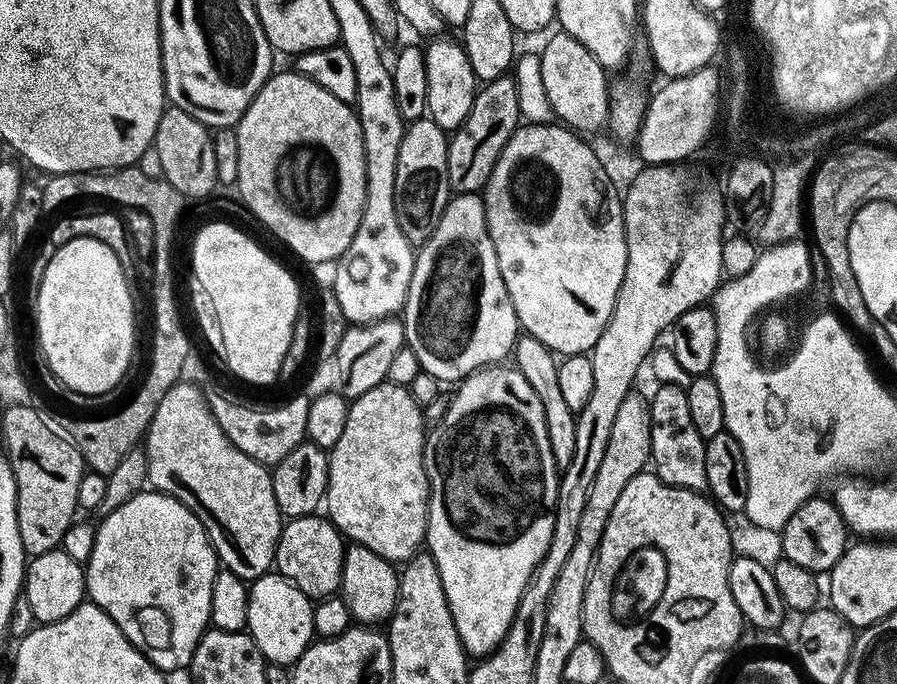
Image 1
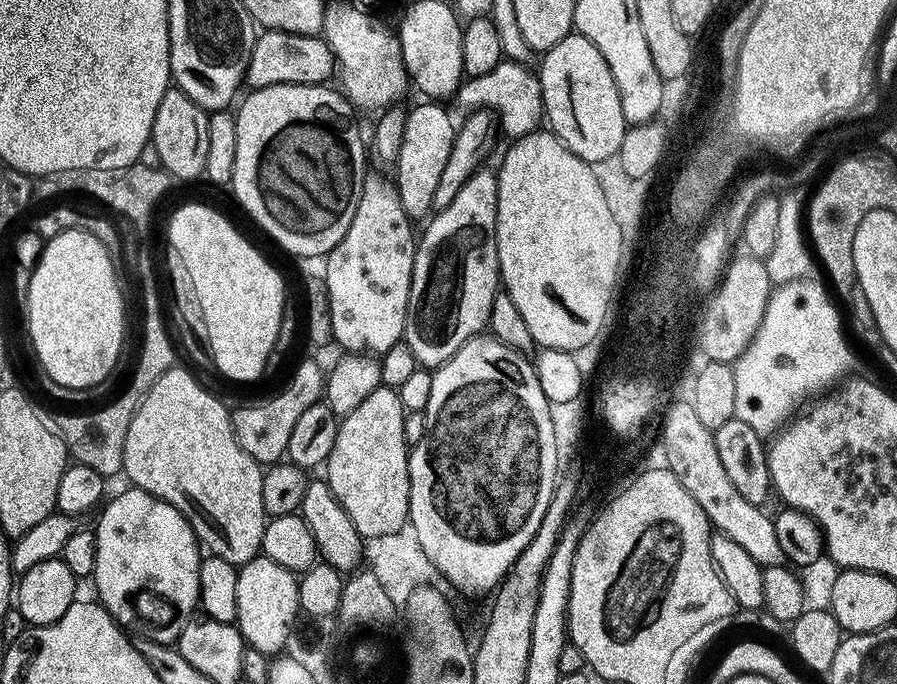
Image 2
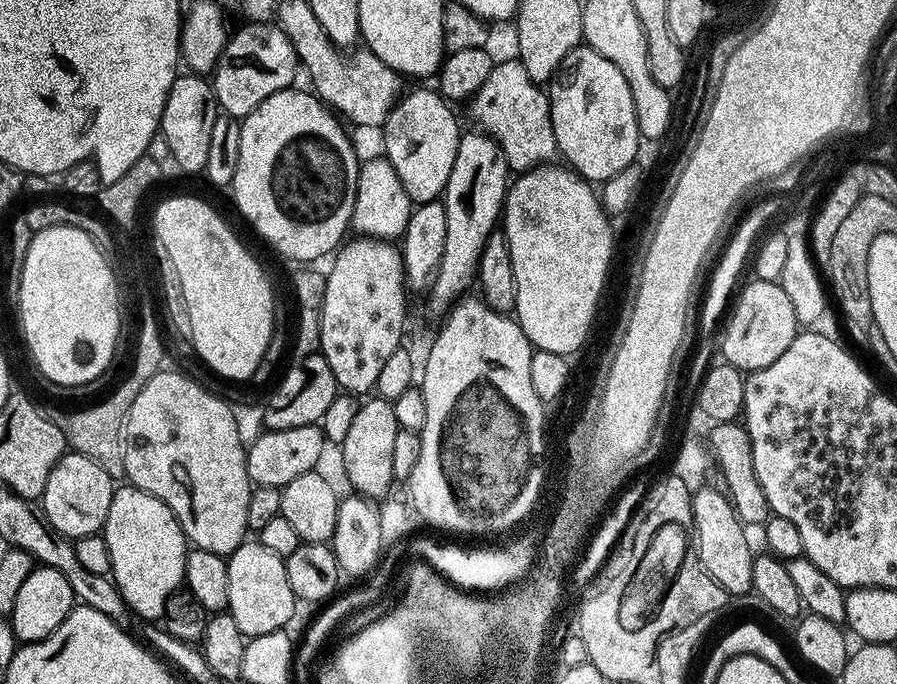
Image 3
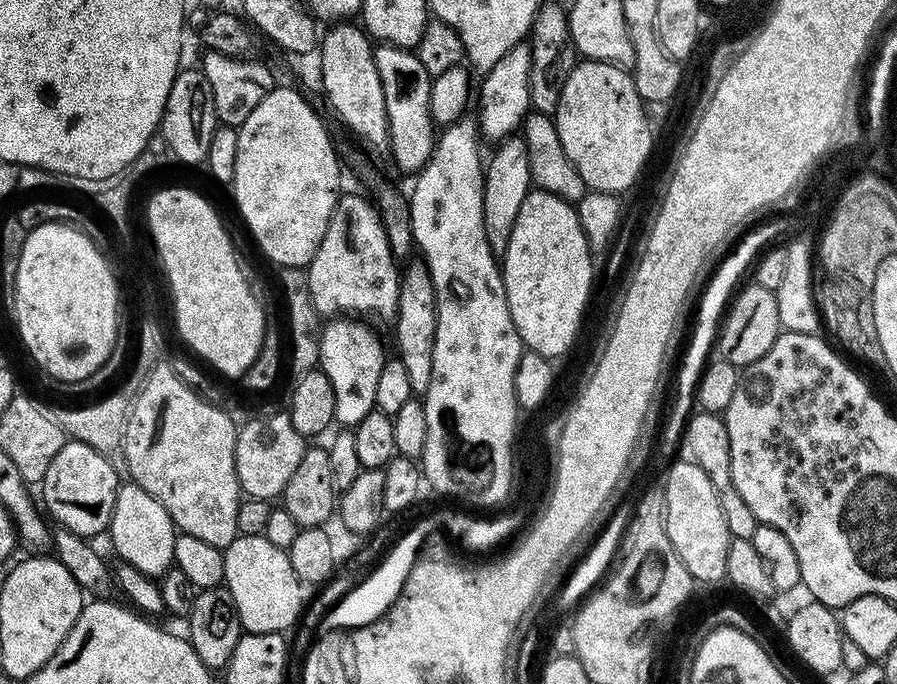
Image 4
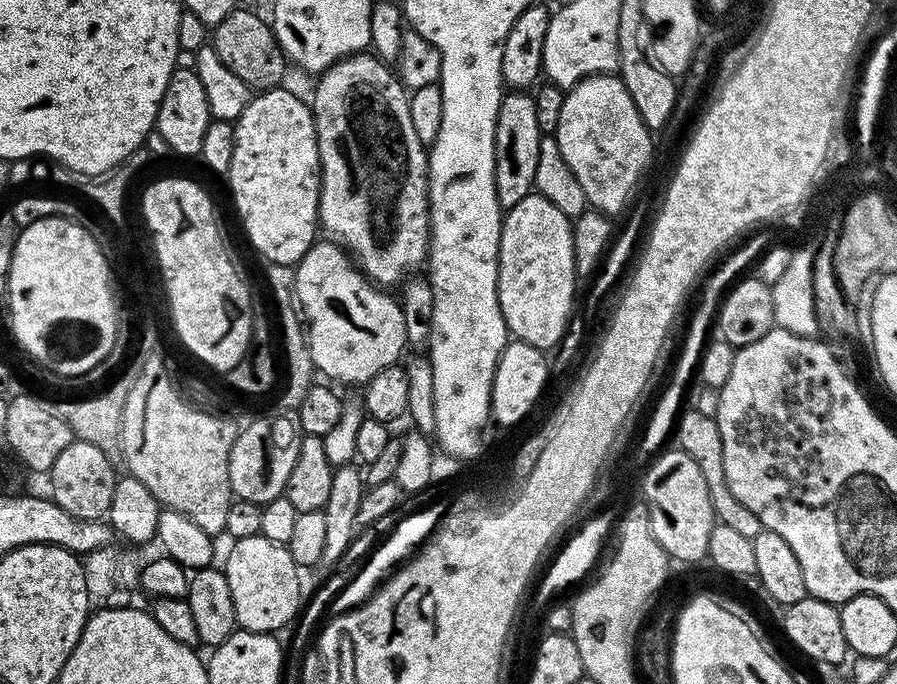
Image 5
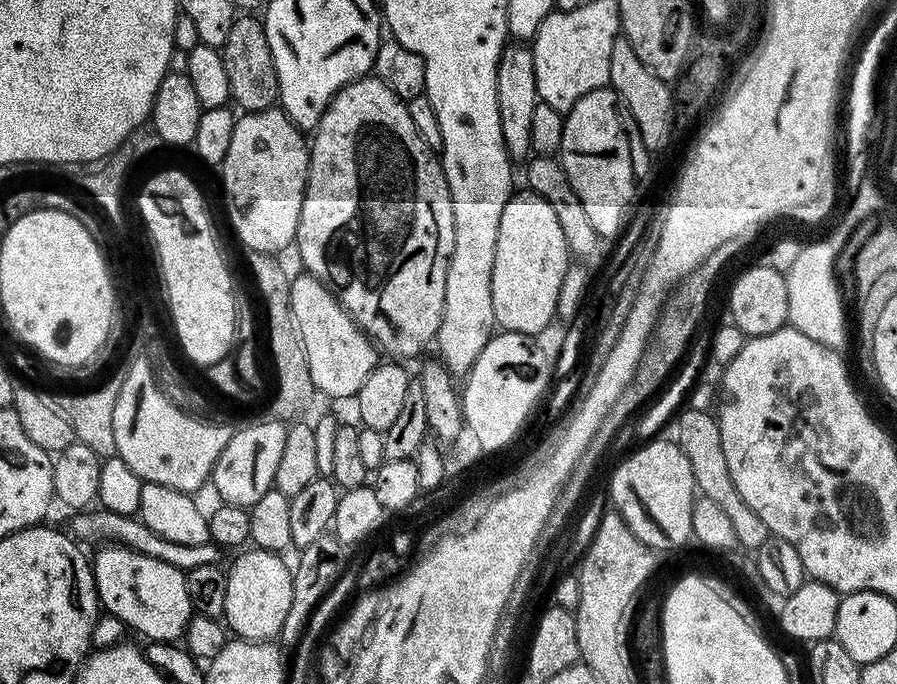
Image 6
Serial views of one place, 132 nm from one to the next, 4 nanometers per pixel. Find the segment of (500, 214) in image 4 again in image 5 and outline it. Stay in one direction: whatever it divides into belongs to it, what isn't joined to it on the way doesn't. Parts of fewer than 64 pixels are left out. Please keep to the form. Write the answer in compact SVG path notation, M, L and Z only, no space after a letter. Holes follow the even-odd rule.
M512 90L501 95L494 130L494 186L501 209L518 206L522 198L533 195L541 137L535 99L524 90Z

